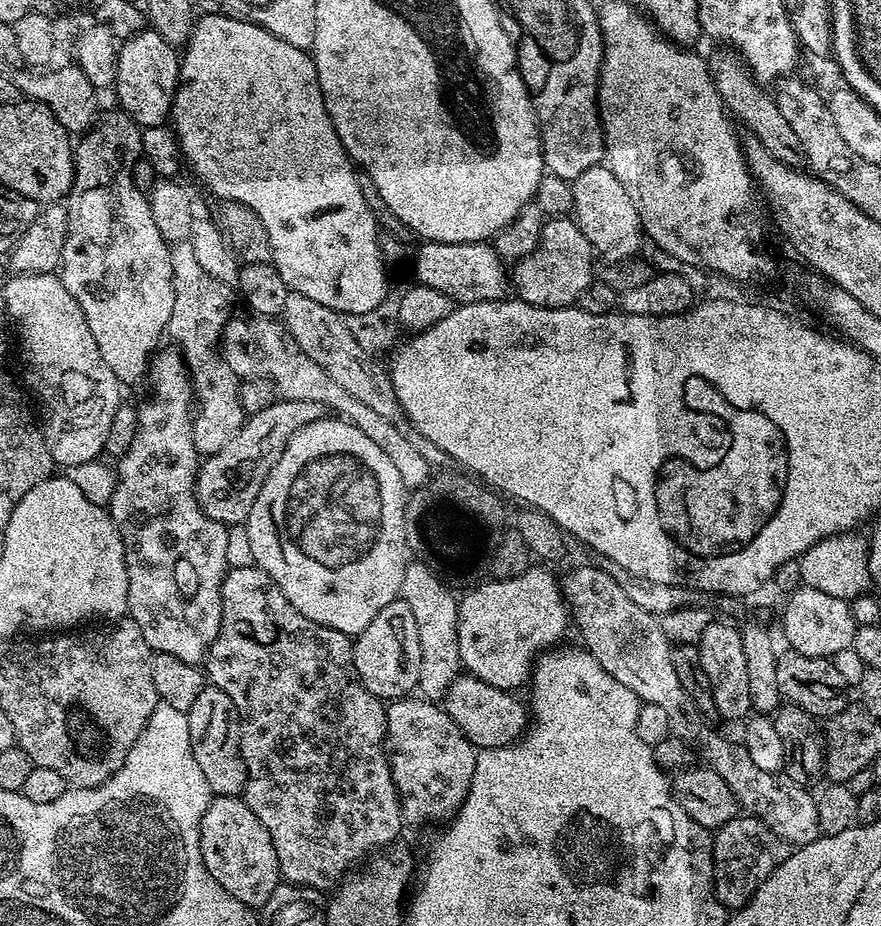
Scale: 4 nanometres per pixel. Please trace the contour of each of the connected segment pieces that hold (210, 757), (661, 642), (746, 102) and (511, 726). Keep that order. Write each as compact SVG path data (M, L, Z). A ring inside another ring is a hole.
M206 686L187 713L194 762L198 762L198 770L202 770L210 790L218 796L240 796L248 775L240 749L240 716L234 702L222 690Z
M600 566L576 568L568 577L563 577L562 584L570 597L570 612L574 617L575 627L576 624L580 627L580 634L584 638L583 647L598 662L598 666L602 666L602 670L606 670L606 674L610 674L610 678L622 682L622 686L626 686L645 705L653 704L656 712L665 712L668 716L669 733L682 738L682 742L689 744L693 753L699 759L701 756L704 759L701 761L707 767L712 768L714 774L718 774L718 778L722 778L722 782L726 782L726 786L730 786L737 805L745 813L756 816L768 829L795 847L809 844L821 835L817 799L814 794L809 793L811 791L805 785L795 783L785 771L768 772L759 769L751 761L750 754L747 753L741 741L736 740L736 743L731 744L722 733L715 732L708 725L709 717L701 712L694 702L694 698L690 698L690 694L686 694L682 682L678 682L678 674L674 671L674 658L672 657L674 644L665 625L657 617L642 610L622 590L622 587L618 586L618 582L610 574L604 572Z
M727 51L718 53L714 58L711 57L710 71L729 113L738 120L740 118L752 130L751 137L759 141L774 159L790 169L803 169L806 161L802 142L798 142L794 130L790 130L790 122L786 122L782 110L777 106L775 95L767 96L764 93L767 91L753 78L747 64L740 59L739 55L735 51Z
M460 674L449 686L442 707L452 715L452 721L462 730L477 750L485 748L501 748L507 744L515 744L525 735L530 724L530 714L526 704L519 700L519 695L511 691L495 688L478 678Z

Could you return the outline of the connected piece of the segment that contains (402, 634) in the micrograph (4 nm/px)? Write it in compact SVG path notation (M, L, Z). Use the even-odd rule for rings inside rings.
M397 598L386 606L355 637L352 657L356 667L356 677L364 683L364 689L385 702L395 702L417 691L419 671L422 670L422 653L419 646L418 627L414 622L414 613L404 599Z

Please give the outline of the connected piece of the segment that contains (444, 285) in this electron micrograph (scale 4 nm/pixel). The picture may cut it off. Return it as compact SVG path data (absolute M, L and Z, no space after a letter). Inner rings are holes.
M434 242L421 243L416 252L416 276L421 285L438 290L457 305L503 300L510 292L510 272L491 243Z

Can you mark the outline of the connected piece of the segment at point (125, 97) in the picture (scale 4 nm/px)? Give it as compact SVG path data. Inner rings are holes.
M155 30L137 32L121 43L114 93L120 99L119 107L141 129L164 124L171 117L172 104L176 100L176 89L179 86L180 56L177 49Z

